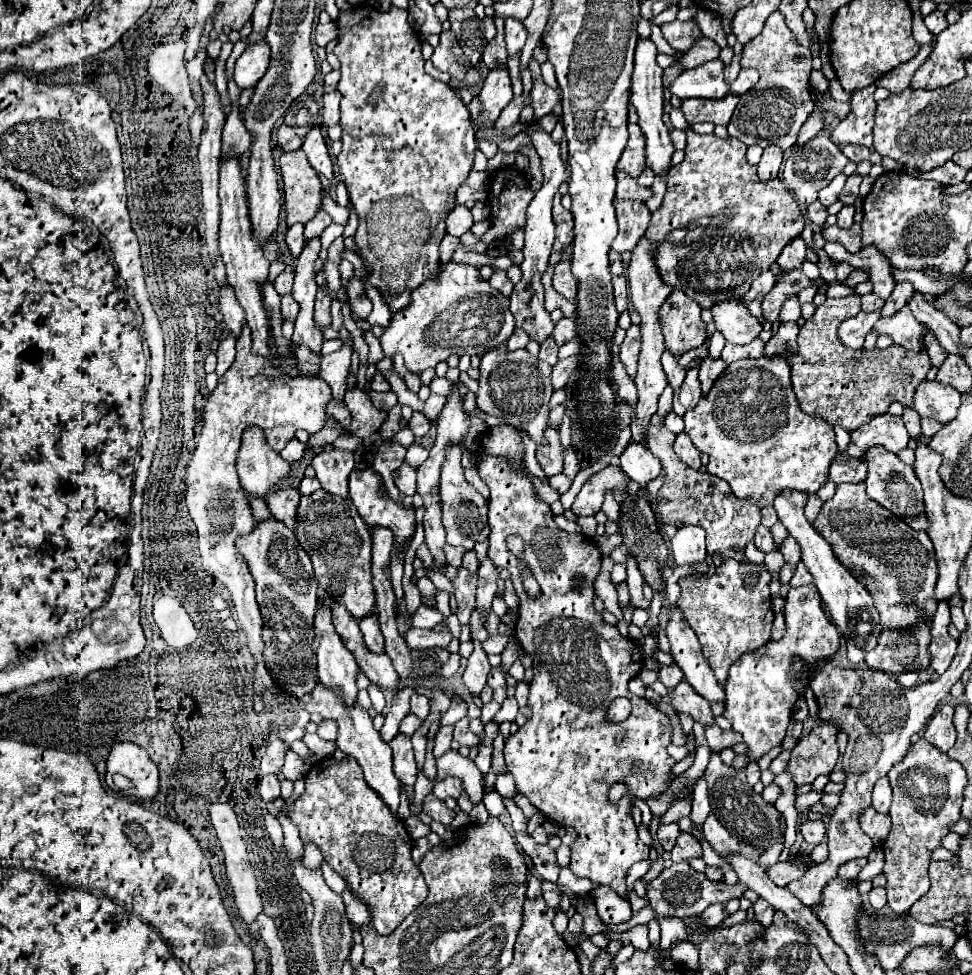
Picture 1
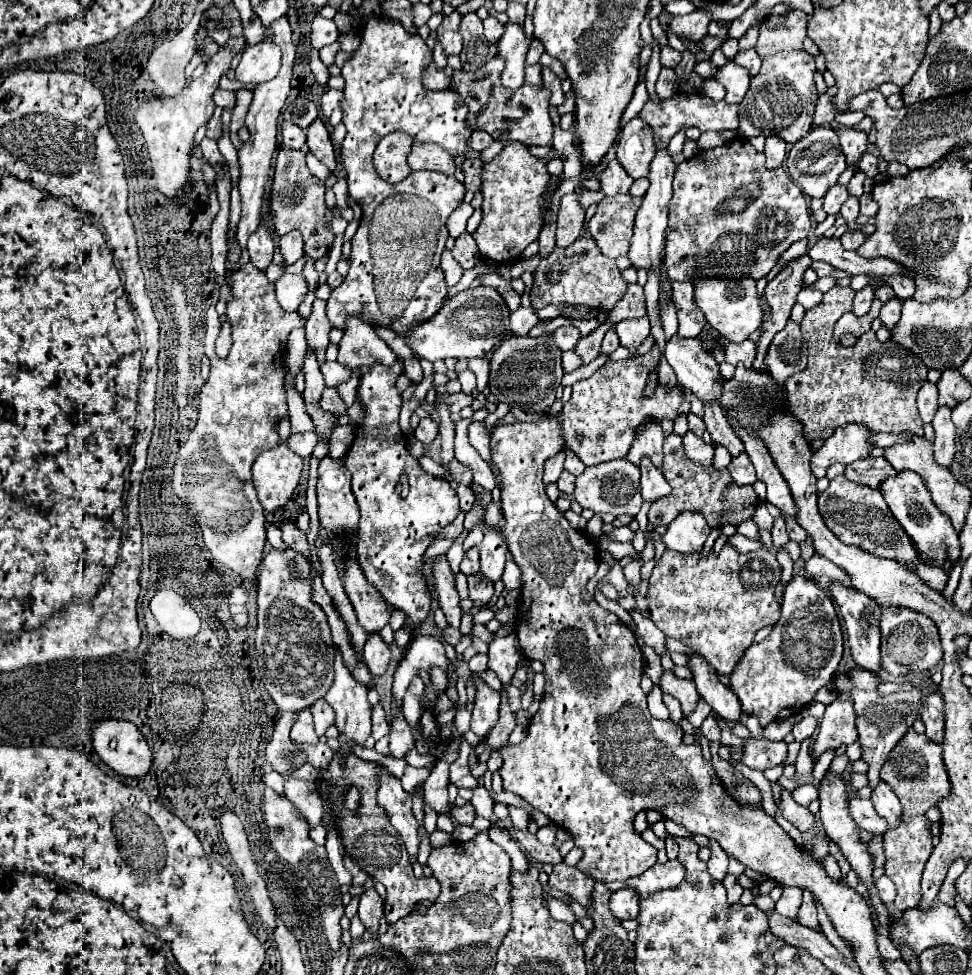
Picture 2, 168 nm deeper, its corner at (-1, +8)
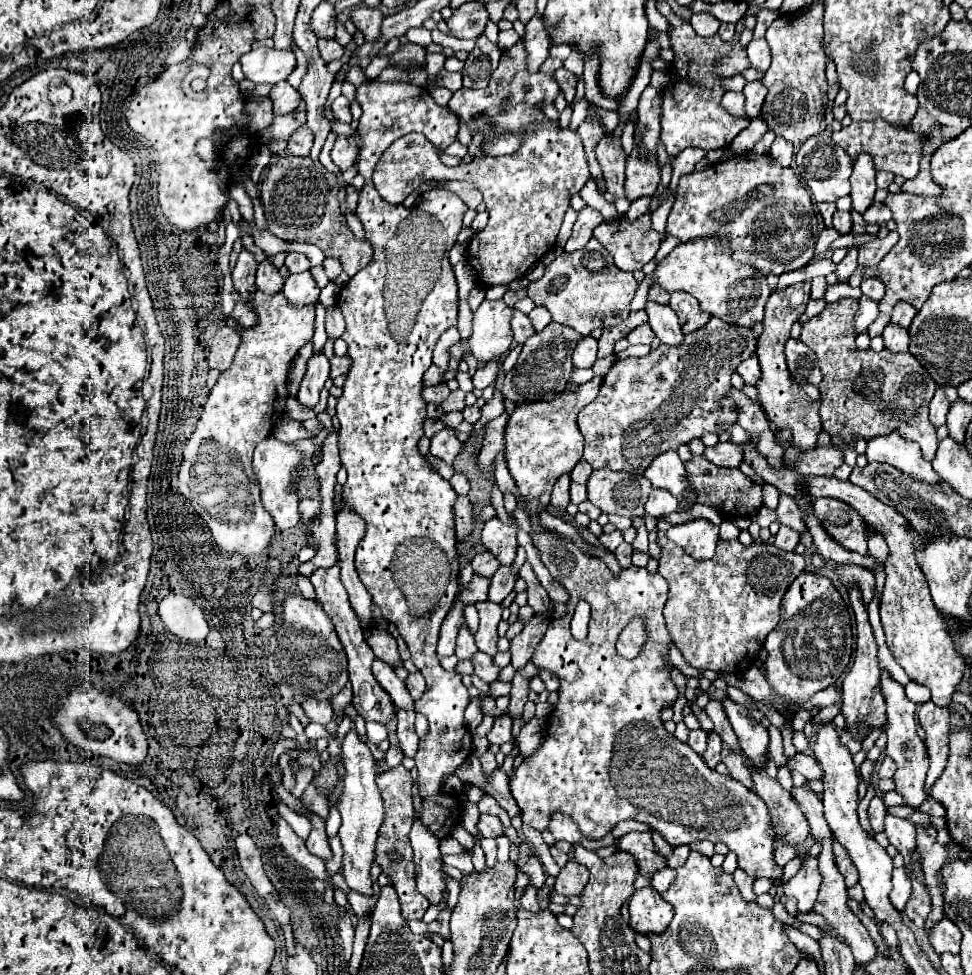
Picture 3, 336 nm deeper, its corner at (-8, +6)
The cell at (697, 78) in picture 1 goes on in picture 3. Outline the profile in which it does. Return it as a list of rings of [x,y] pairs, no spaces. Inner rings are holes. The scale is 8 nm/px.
[[[757,80],[757,82],[747,82],[745,90],[743,90],[747,102],[745,102],[745,110],[749,114],[749,118],[757,118],[761,114],[761,106],[763,106],[763,98],[767,96],[767,88]]]

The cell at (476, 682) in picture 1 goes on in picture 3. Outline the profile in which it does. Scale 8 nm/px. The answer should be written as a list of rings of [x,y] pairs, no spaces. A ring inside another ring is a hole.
[[[505,714],[505,716],[499,716],[497,720],[495,720],[495,726],[493,726],[493,730],[489,732],[489,742],[491,744],[505,744],[505,742],[513,742],[515,738],[513,738],[513,734],[511,734],[511,718]]]

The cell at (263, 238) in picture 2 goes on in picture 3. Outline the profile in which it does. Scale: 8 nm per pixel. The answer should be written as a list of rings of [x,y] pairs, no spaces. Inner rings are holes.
[[[269,260],[261,262],[257,268],[257,288],[265,294],[277,294],[283,290],[285,278],[269,264]]]

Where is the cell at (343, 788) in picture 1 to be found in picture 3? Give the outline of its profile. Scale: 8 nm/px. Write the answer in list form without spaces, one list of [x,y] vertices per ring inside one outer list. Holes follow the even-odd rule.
[[[405,766],[391,768],[377,776],[377,786],[385,802],[385,820],[379,830],[377,846],[375,846],[375,862],[381,864],[383,872],[389,876],[391,884],[395,886],[403,910],[405,920],[421,920],[425,910],[429,908],[427,898],[415,886],[415,866],[413,866],[413,850],[409,844],[409,832],[415,820],[413,808],[413,778]]]

